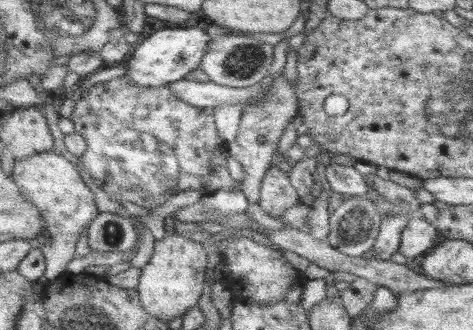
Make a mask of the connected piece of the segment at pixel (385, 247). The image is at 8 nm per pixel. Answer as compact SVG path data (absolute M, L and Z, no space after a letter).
M406 214L381 218L379 237L373 247L373 250L376 251L374 258L377 260L390 260L391 255L399 250L401 233L406 227L409 218Z

